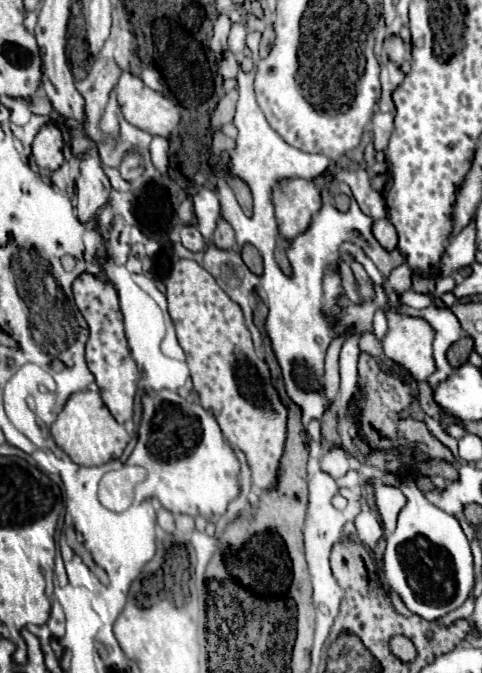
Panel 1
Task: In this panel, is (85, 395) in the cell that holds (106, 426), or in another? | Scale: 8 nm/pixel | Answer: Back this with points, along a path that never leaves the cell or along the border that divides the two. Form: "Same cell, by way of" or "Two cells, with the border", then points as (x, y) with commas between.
Same cell, by way of (93, 411)

